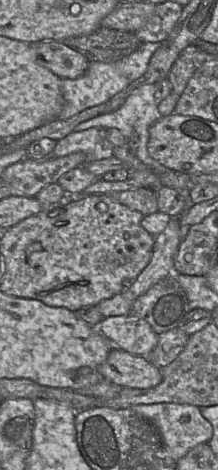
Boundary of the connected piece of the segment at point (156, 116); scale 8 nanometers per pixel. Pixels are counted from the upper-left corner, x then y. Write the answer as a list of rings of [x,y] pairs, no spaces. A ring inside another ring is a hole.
[[[144,84],[132,91],[127,97],[122,106],[115,112],[108,114],[101,114],[92,119],[86,120],[78,124],[74,131],[83,131],[90,128],[116,128],[123,136],[128,139],[133,136],[137,137],[137,151],[136,157],[144,164],[146,164],[155,174],[173,172],[173,170],[165,167],[157,160],[153,159],[147,150],[147,143],[149,140],[149,127],[158,121],[162,116],[158,110],[158,103],[154,98],[155,84]]]

